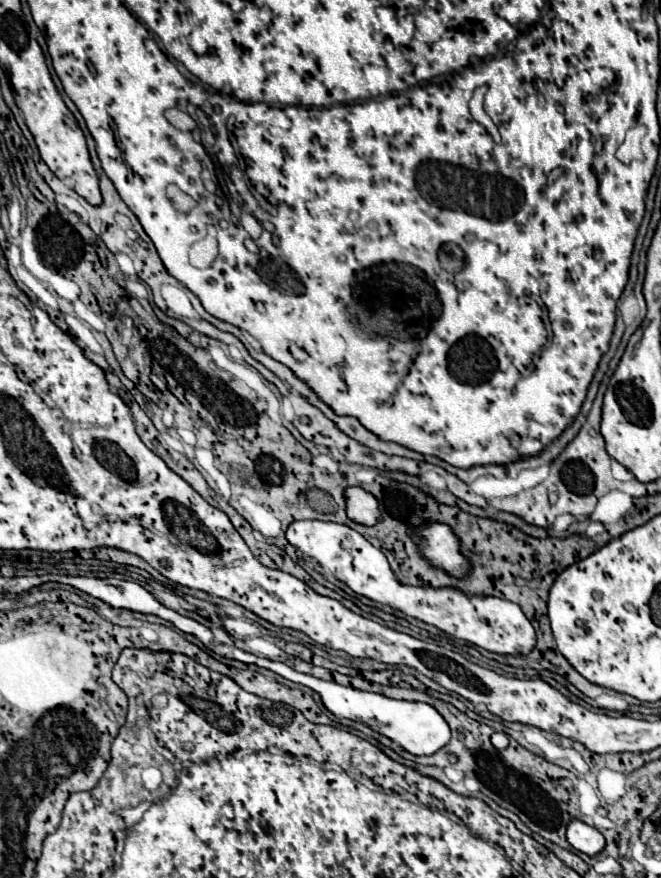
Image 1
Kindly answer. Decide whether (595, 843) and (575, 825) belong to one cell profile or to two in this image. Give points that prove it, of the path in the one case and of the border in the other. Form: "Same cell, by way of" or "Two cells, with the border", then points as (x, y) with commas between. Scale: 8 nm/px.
Same cell, by way of (587, 834)

